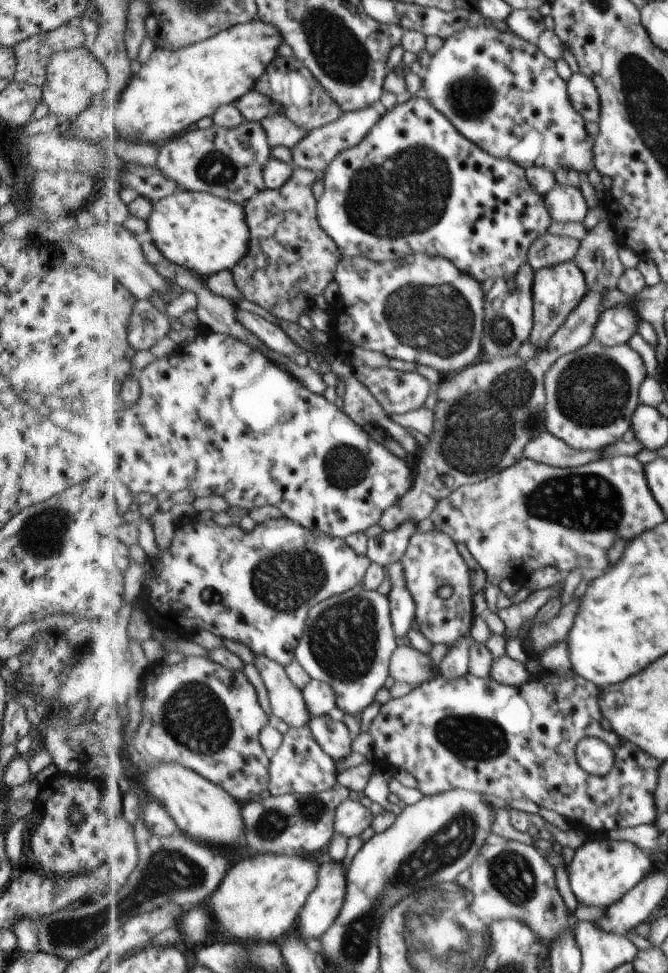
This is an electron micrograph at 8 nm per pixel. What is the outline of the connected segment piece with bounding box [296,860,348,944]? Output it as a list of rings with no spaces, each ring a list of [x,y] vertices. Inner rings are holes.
[[[327,861],[319,871],[319,884],[300,912],[296,933],[310,944],[317,943],[339,918],[348,891],[348,870],[341,861]]]

